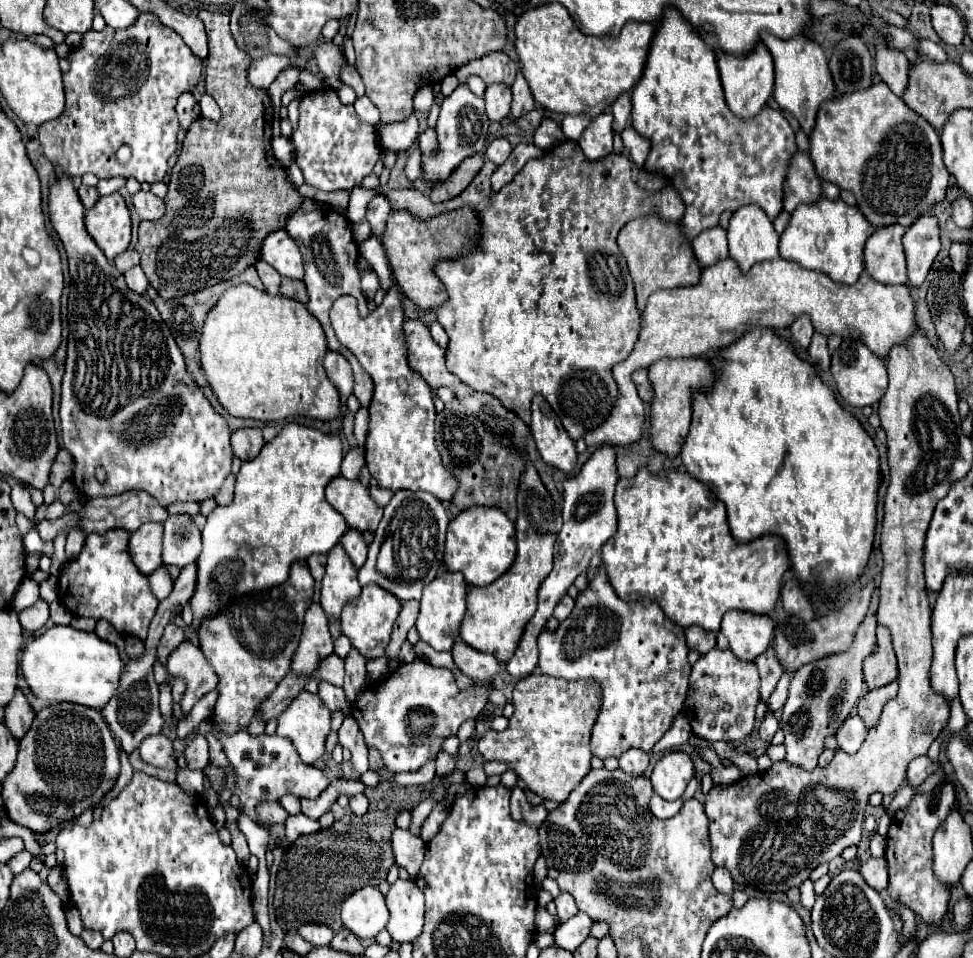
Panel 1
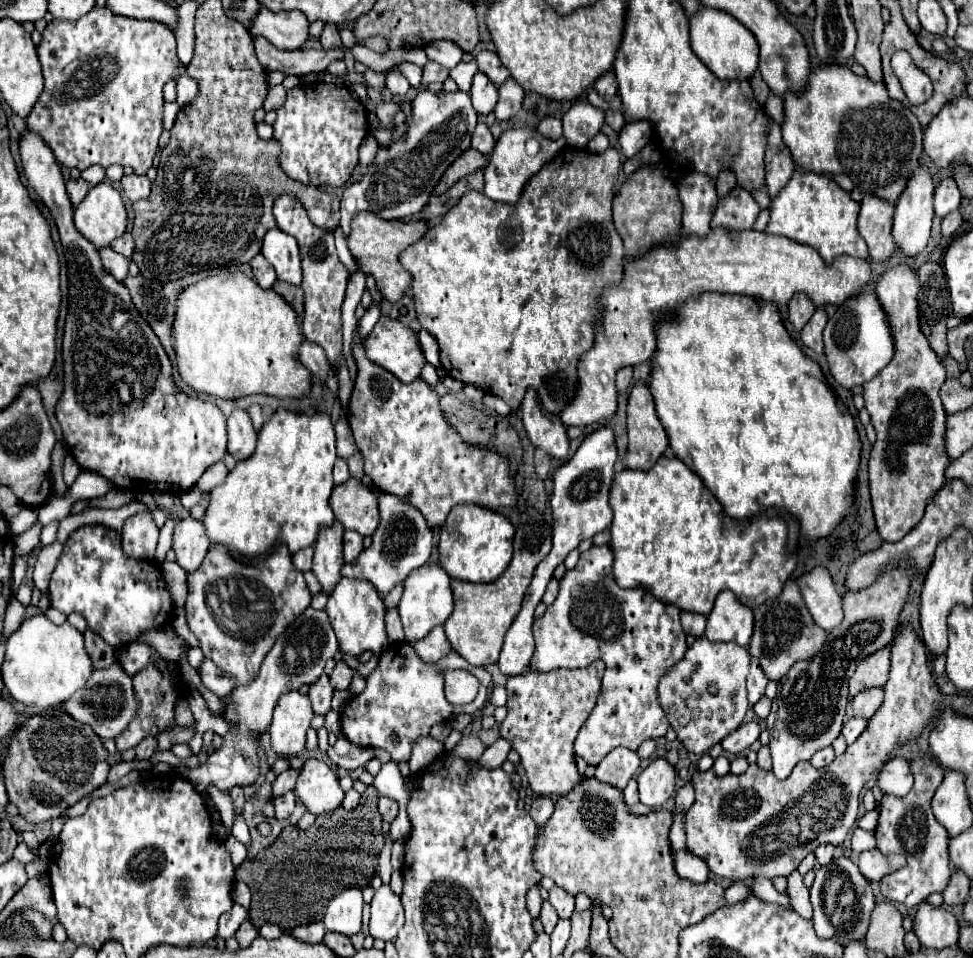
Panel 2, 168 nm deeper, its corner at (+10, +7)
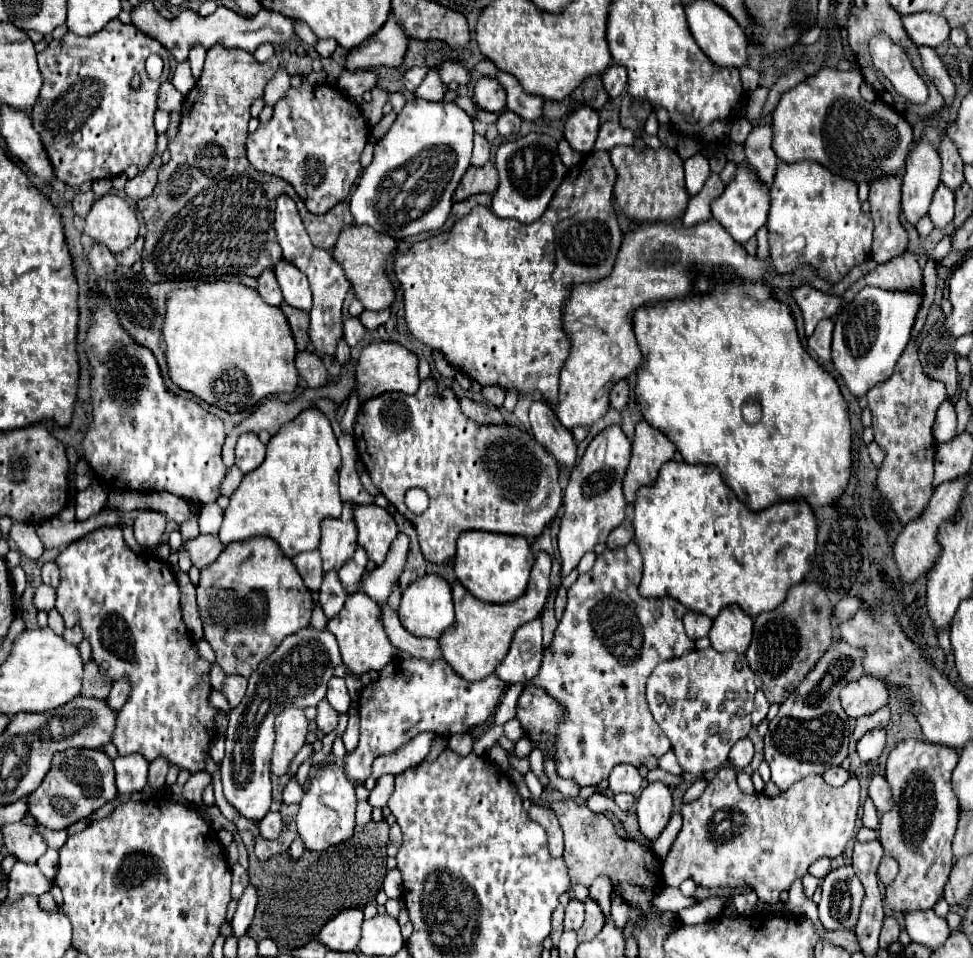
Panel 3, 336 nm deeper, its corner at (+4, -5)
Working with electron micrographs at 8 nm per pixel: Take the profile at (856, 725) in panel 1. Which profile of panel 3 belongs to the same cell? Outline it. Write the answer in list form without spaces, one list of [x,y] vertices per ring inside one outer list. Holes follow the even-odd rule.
[[[875,728],[875,730],[869,730],[859,742],[857,742],[857,754],[863,762],[869,762],[869,760],[875,760],[881,756],[883,748],[885,748],[885,742],[887,742],[887,732],[883,728]]]

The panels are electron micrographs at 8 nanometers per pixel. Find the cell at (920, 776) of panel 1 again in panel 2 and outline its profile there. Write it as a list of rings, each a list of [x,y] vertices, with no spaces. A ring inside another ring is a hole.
[[[893,758],[889,760],[883,770],[877,776],[879,788],[883,794],[893,794],[893,796],[905,796],[909,794],[913,786],[913,774],[909,772],[909,760],[907,758]]]

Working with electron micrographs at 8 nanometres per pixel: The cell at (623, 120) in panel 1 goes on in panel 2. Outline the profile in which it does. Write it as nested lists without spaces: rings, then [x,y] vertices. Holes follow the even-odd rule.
[[[613,72],[603,74],[601,78],[597,78],[597,82],[593,84],[593,88],[597,90],[599,96],[605,96],[607,102],[611,102],[617,96],[617,80],[615,80],[615,74]]]

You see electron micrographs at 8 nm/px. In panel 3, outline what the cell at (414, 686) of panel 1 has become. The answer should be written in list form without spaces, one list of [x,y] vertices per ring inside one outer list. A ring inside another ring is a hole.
[[[417,658],[389,662],[379,672],[379,680],[363,686],[359,694],[361,738],[357,750],[345,756],[347,776],[353,782],[365,782],[371,776],[371,764],[377,756],[395,752],[419,732],[427,730],[439,736],[453,736],[483,724],[499,704],[505,688],[507,684],[495,674],[477,682],[465,682],[443,658],[435,662]]]

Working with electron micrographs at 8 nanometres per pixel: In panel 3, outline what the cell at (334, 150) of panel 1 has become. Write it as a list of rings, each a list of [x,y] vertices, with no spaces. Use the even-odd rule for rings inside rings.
[[[303,78],[299,88],[291,86],[287,94],[275,104],[273,118],[267,124],[259,124],[259,128],[253,134],[249,134],[247,158],[255,170],[275,174],[287,180],[295,188],[295,192],[301,196],[309,212],[325,214],[335,204],[347,198],[351,186],[361,174],[359,156],[367,144],[367,134],[369,134],[369,126],[363,120],[359,106],[349,102],[339,88],[333,88],[329,84],[313,86]]]

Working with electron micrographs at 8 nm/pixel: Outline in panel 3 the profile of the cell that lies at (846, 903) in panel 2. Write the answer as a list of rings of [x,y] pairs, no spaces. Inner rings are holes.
[[[839,866],[835,870],[831,870],[823,882],[823,898],[819,902],[819,920],[823,924],[825,930],[853,930],[857,926],[857,918],[859,918],[859,906],[863,900],[863,886],[859,882],[859,878],[855,876],[851,866]]]

